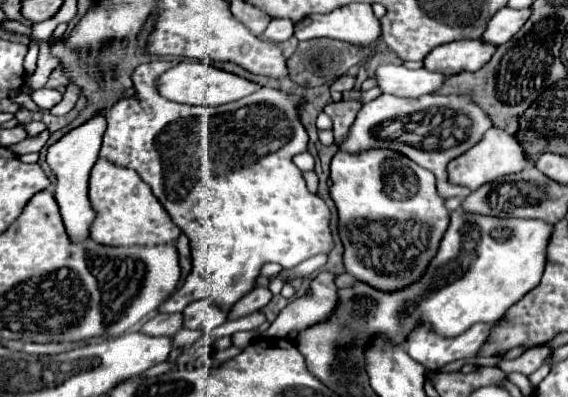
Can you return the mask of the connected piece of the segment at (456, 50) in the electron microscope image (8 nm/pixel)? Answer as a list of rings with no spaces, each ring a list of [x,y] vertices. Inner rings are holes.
[[[457,40],[431,50],[425,56],[423,66],[431,72],[453,76],[465,70],[479,70],[493,52],[495,48],[487,46],[481,40]]]

